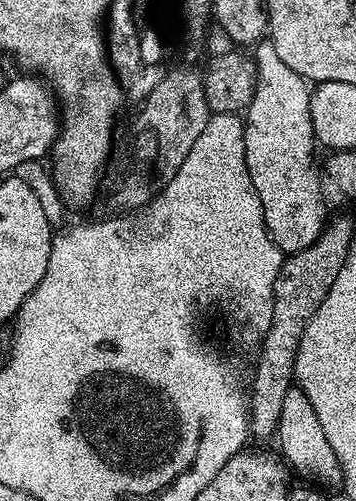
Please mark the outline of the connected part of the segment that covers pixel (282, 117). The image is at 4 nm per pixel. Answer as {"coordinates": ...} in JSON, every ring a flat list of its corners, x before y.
{"coordinates":[[270,39,260,40,252,52,252,60,256,66,255,97,251,101,245,116,244,124,244,156,247,172,250,173,251,184,258,193,259,203,263,209,263,219,268,234,275,241,276,247,286,255,300,252,314,243,324,230,328,220,326,199,322,191,324,181,314,157,316,150,313,122,310,121,311,90,307,80,294,73,278,56]]}

